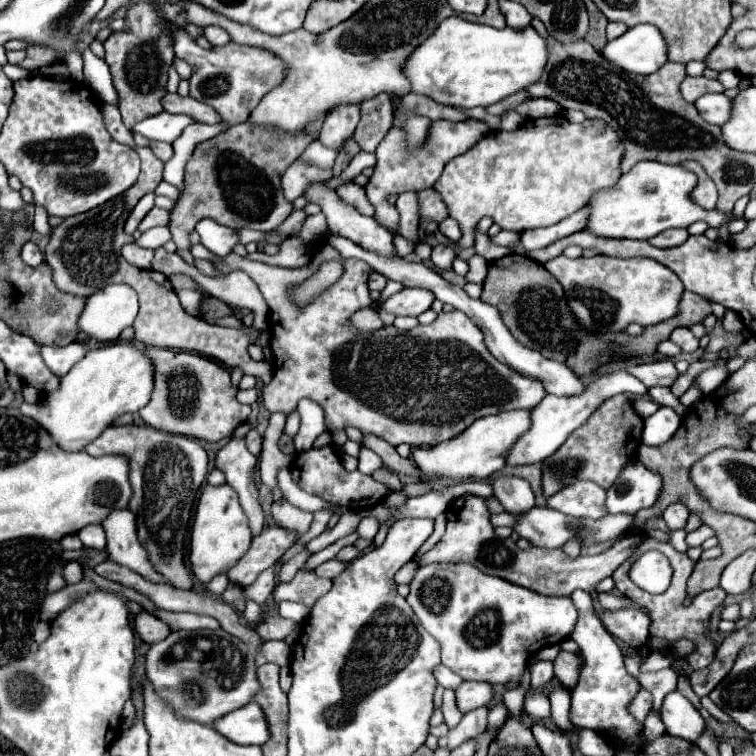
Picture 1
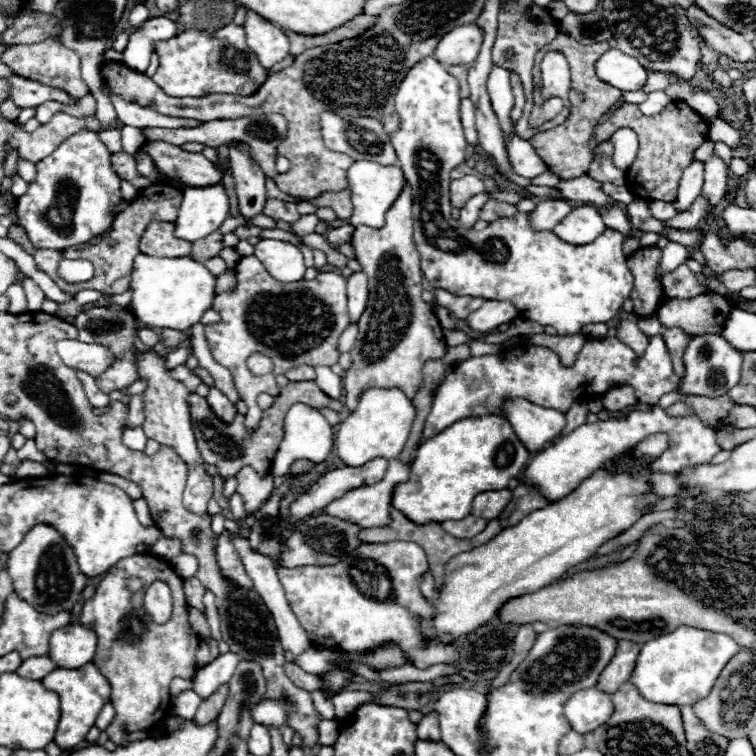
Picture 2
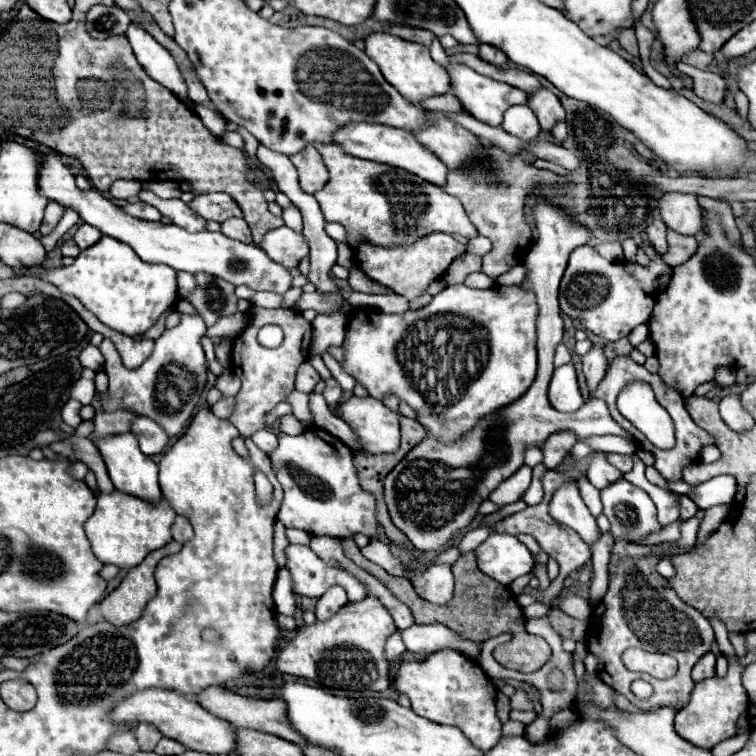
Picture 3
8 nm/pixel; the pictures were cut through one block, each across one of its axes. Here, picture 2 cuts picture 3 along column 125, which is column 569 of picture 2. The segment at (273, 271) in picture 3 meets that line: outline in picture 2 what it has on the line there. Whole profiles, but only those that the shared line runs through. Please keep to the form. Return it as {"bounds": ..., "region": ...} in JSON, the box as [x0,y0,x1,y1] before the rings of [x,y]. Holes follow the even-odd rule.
{"bounds":[554,206,606,244],"region":[[[576,206],[568,218],[554,226],[554,234],[570,244],[588,244],[606,230],[600,212],[594,206]]]}

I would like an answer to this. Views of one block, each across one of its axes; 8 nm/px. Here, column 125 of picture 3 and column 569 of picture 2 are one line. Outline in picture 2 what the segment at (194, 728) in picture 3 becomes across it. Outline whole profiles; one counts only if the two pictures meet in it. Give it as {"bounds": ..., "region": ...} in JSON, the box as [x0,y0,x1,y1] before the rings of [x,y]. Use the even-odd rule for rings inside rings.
{"bounds":[564,688,614,734],"region":[[[588,688],[572,694],[572,698],[564,706],[564,714],[572,730],[586,734],[608,722],[608,718],[614,714],[614,704],[610,694],[596,688]]]}

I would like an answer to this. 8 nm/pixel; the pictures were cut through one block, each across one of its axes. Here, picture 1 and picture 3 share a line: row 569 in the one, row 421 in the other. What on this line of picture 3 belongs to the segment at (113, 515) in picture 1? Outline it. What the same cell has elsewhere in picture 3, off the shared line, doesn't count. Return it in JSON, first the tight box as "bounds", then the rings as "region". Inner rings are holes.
{"bounds":[130,416,168,456],"region":[[[136,416],[132,422],[130,422],[130,432],[138,438],[138,444],[140,444],[140,450],[148,456],[152,454],[160,454],[164,452],[164,448],[168,446],[168,436],[164,434],[164,430],[150,418],[146,416]]]}

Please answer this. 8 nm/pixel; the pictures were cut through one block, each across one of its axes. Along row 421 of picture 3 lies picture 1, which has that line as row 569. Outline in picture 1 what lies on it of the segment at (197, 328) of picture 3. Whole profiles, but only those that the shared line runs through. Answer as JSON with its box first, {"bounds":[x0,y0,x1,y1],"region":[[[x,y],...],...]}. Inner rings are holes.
{"bounds":[86,426,208,588],"region":[[[112,426],[106,428],[86,452],[90,456],[116,454],[128,458],[132,498],[128,510],[136,516],[138,540],[148,552],[150,564],[176,588],[192,588],[192,574],[184,562],[188,524],[192,518],[198,490],[208,474],[208,456],[194,438],[160,432],[150,426]]]}

